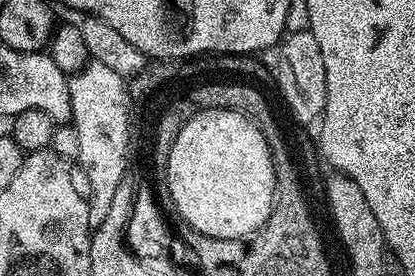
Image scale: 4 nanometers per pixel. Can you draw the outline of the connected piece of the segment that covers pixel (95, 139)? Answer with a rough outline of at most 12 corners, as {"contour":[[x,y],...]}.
{"contour":[[87,63],[69,77],[77,163],[100,226],[127,179],[127,77]]}

